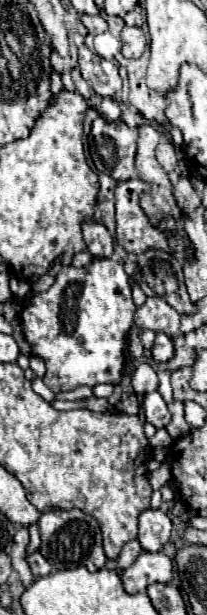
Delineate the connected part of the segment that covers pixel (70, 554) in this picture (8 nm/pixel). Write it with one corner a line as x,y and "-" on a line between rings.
72,509
72,511
50,511
44,513
38,521
40,525
40,553
50,561
52,569
70,569
84,565
88,571
98,571
106,565
106,555
102,549
102,533
94,517

